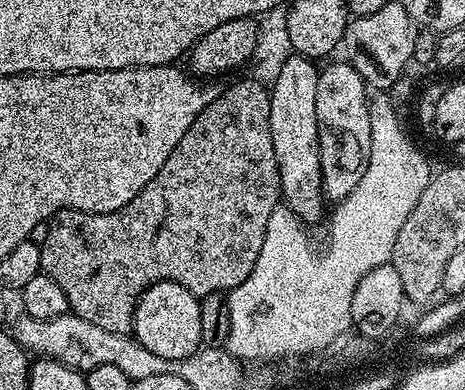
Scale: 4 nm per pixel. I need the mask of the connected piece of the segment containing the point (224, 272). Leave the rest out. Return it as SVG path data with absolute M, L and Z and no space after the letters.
M238 81L235 85L227 84L222 94L212 103L208 103L204 111L200 111L192 127L184 131L184 139L180 139L180 143L176 143L176 151L172 151L172 155L164 159L164 167L160 167L156 179L152 179L152 183L148 183L148 187L144 187L144 191L140 191L140 195L136 195L132 203L111 213L81 213L75 209L62 209L55 213L50 221L48 239L45 239L41 245L42 272L56 279L60 287L64 287L64 295L68 295L70 312L75 313L80 319L88 319L88 323L96 323L96 327L104 327L104 331L130 333L134 327L134 308L138 306L144 290L156 283L161 281L180 283L180 287L192 291L199 299L203 299L210 293L225 294L229 290L240 287L240 283L244 283L244 279L252 275L252 267L256 267L256 255L260 255L260 247L264 247L264 231L268 231L268 219L280 204L280 171L276 167L276 151L272 147L269 114L270 90L265 84L262 86L258 81Z

